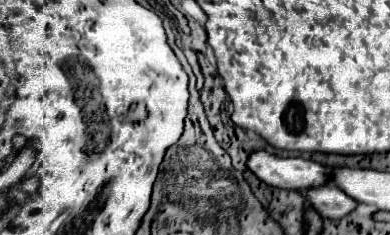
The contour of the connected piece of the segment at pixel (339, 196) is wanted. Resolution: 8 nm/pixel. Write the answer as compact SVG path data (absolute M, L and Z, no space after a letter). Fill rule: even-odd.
M337 184L311 188L307 190L307 196L323 218L343 218L357 208L357 202L347 196Z

